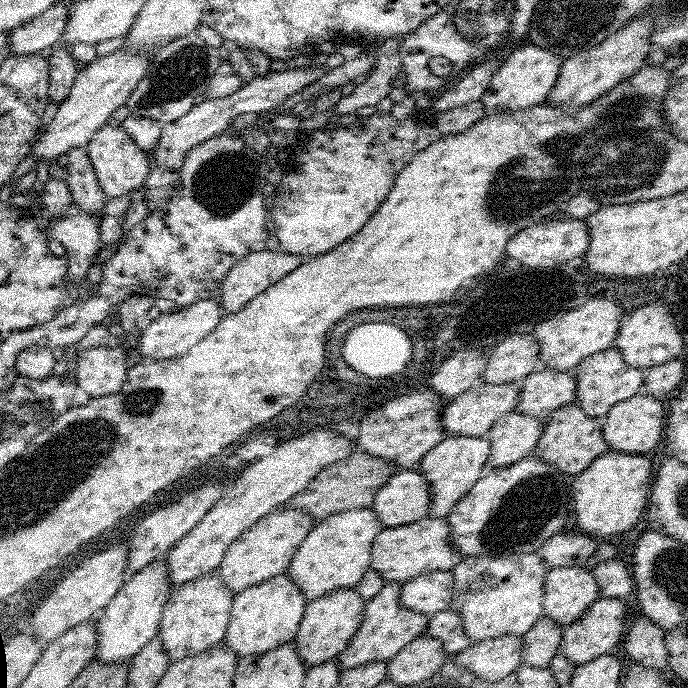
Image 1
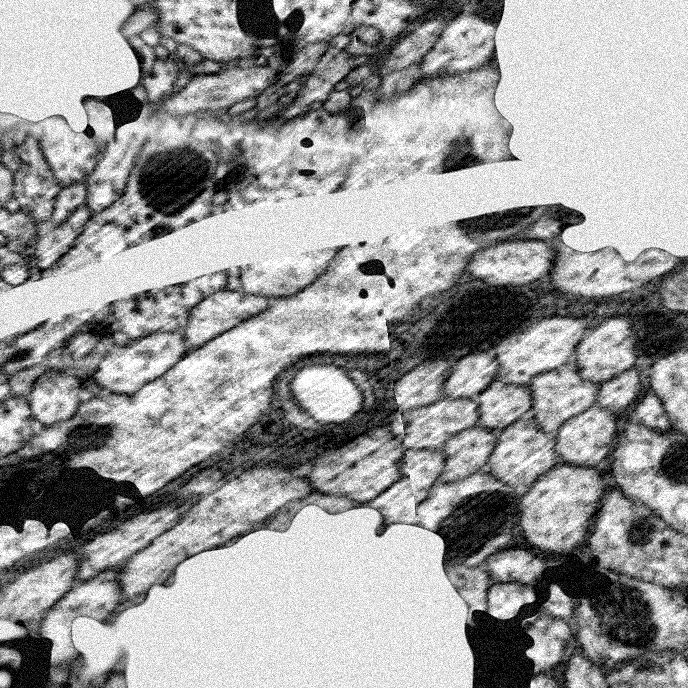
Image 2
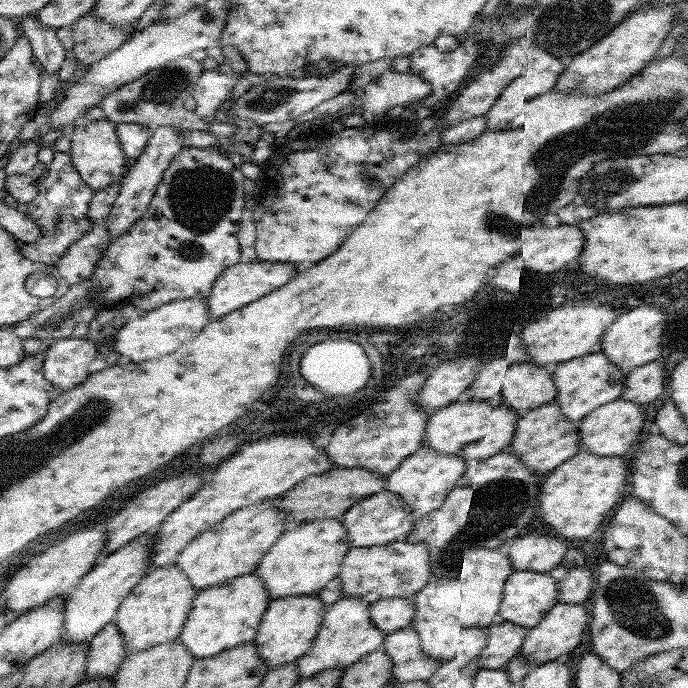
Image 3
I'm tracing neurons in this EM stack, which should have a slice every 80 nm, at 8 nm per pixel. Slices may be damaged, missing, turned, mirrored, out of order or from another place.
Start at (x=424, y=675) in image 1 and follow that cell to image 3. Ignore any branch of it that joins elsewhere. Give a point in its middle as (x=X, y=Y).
(x=366, y=676)

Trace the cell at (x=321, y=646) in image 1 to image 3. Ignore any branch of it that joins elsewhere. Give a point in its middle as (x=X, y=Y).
(x=288, y=628)

